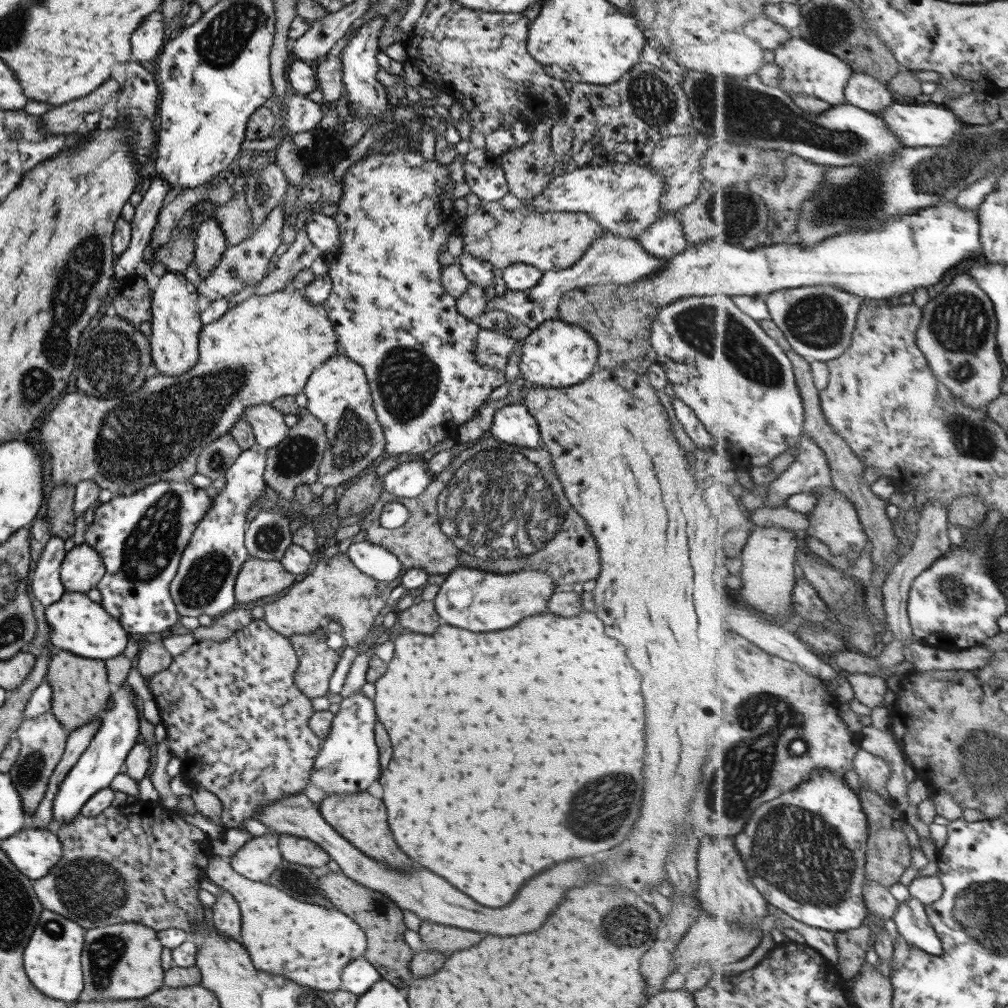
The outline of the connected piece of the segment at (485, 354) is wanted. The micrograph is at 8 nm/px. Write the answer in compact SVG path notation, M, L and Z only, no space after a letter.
M480 329L473 348L475 360L480 365L487 364L496 370L504 371L518 341L514 340L507 331L499 333Z

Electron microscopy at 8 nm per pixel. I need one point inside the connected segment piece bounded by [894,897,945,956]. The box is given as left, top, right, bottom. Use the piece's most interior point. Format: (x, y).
(914, 923)

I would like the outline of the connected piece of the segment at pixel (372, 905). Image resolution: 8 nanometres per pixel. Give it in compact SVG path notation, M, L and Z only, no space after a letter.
M327 872L319 878L319 886L334 904L334 908L351 917L363 928L368 940L364 956L376 967L381 978L398 988L409 987L414 979L409 962L416 952L404 940L403 933L407 928L402 909L389 896L357 883L343 872Z

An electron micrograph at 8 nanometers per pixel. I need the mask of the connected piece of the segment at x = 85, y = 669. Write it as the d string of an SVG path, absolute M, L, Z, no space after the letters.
M59 651L50 659L46 681L52 688L52 715L58 719L68 733L92 722L107 710L112 692L109 688L105 661L85 659L72 652Z

